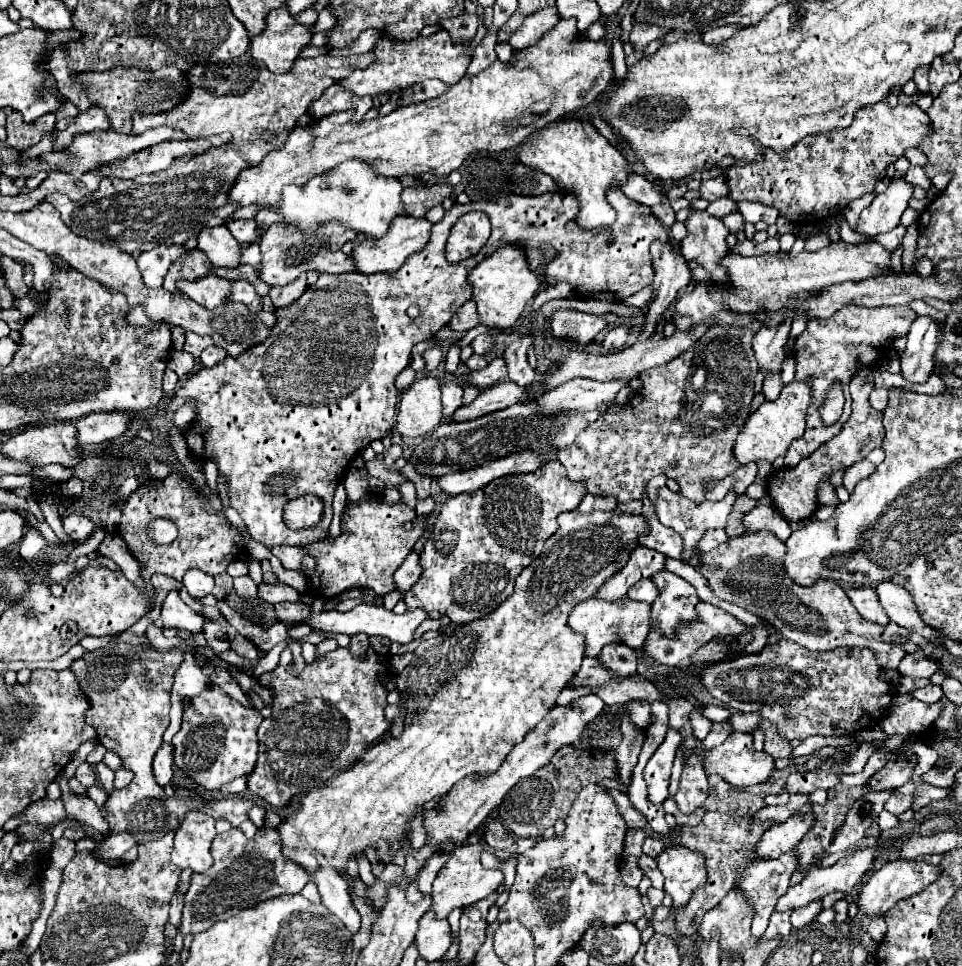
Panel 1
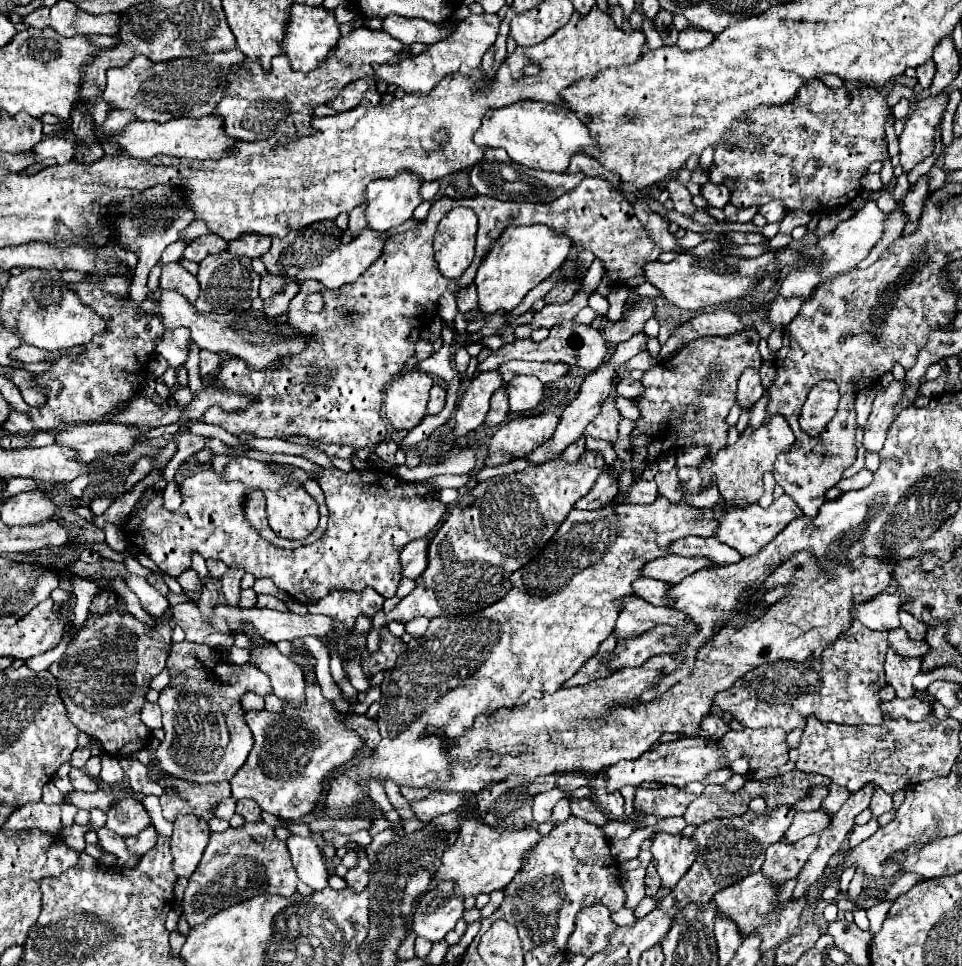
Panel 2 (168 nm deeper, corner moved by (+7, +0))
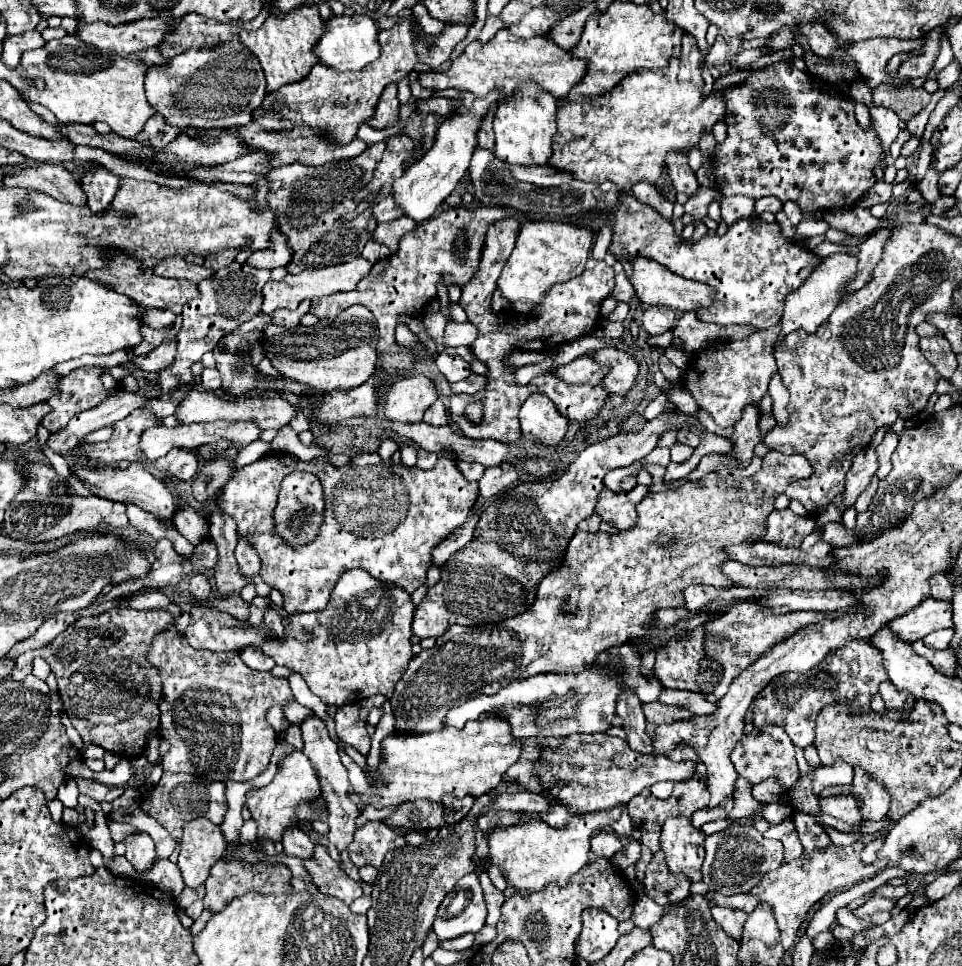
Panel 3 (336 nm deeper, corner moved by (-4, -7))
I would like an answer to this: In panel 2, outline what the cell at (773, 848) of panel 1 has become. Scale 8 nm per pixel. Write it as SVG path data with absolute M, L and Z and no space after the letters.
M823 809L809 811L809 813L799 811L797 813L797 821L791 823L791 827L785 833L785 839L789 843L795 843L795 841L799 841L799 839L803 839L803 837L807 837L811 833L821 833L827 827L829 821L831 819L827 817L827 813Z

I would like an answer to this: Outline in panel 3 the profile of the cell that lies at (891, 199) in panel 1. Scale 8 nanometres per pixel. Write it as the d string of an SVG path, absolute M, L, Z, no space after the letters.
M832 254L828 258L824 258L816 270L810 274L810 278L792 294L788 294L788 298L784 298L784 312L782 312L782 334L794 332L794 330L804 330L808 334L812 334L822 322L826 322L826 318L832 314L832 310L838 304L840 292L844 290L846 280L854 278L856 274L856 264L858 258L856 256L848 256L848 254Z

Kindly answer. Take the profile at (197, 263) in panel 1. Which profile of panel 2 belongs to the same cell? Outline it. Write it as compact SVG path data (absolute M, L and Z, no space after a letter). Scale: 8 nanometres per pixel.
M207 233L207 235L201 235L199 239L195 239L187 245L187 249L183 251L183 259L199 263L205 255L215 253L215 251L223 251L225 247L227 247L227 243L219 235Z

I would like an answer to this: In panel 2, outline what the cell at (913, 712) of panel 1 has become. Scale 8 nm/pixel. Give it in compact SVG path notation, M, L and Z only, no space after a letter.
M893 699L893 701L883 701L881 703L881 711L883 711L885 717L891 717L891 719L905 717L905 719L911 719L911 721L927 719L933 713L931 703L925 703L925 701L919 701L919 699Z

